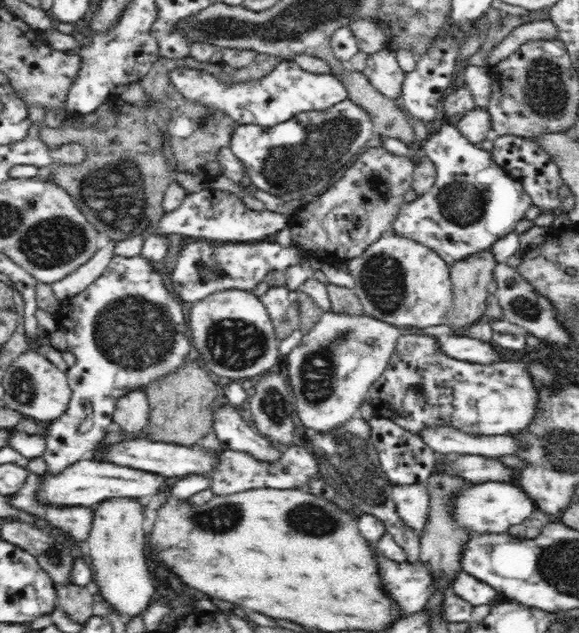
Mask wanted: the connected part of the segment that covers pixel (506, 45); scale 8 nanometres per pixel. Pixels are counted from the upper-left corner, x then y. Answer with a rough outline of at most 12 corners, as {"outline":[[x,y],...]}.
{"outline":[[549,19],[516,26],[489,53],[488,64],[519,50],[526,42],[554,38]]}

